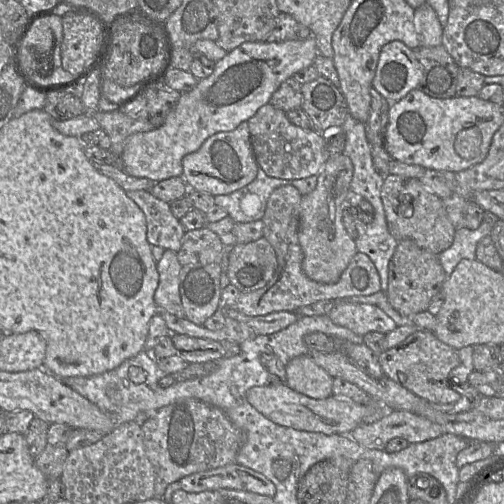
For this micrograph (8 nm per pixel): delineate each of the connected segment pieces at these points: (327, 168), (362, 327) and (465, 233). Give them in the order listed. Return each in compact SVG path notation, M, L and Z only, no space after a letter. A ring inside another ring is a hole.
M344 153L330 156L318 173L315 189L303 195L300 206L298 239L303 252L302 270L313 281L323 284L336 283L358 252L356 241L347 232L343 213L350 191L354 165Z
M341 300L327 316L333 323L346 327L360 336L369 332L388 334L399 327L382 309L372 304Z
M485 214L485 219L477 229L462 227L456 230L452 245L439 254L439 260L446 273L450 276L462 259L476 259L476 249L479 241L490 236L494 221L498 220L494 214Z

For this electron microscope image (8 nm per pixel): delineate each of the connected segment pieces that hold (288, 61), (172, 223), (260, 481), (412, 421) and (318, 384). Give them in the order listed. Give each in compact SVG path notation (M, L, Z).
M312 35L304 40L241 44L215 63L209 77L199 80L191 91L182 93L161 126L148 132L135 133L126 139L120 155L120 167L131 176L149 179L152 184L172 177L182 177L184 156L197 151L210 136L218 132L233 131L242 122L248 121L262 106L270 104L271 96L285 80L314 65L317 55L317 43Z
M149 190L127 191L126 194L145 215L149 244L177 253L186 231L172 214L170 205L155 197Z
M231 463L180 479L181 489L190 493L230 489L253 492L274 497L276 487L272 481L246 466Z
M389 410L378 421L371 424L360 424L352 432L354 440L367 449L384 450L388 442L397 437L406 439L409 443L420 443L439 437L443 428L429 419L405 410Z
M301 355L286 365L285 384L310 398L326 399L332 395L333 377L318 366L310 355Z

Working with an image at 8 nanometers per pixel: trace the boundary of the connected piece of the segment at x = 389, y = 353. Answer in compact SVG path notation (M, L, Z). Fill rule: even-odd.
M418 329L397 346L383 351L379 363L385 377L431 403L462 404L463 398L452 389L450 372L459 365L458 350L439 340L430 330Z

